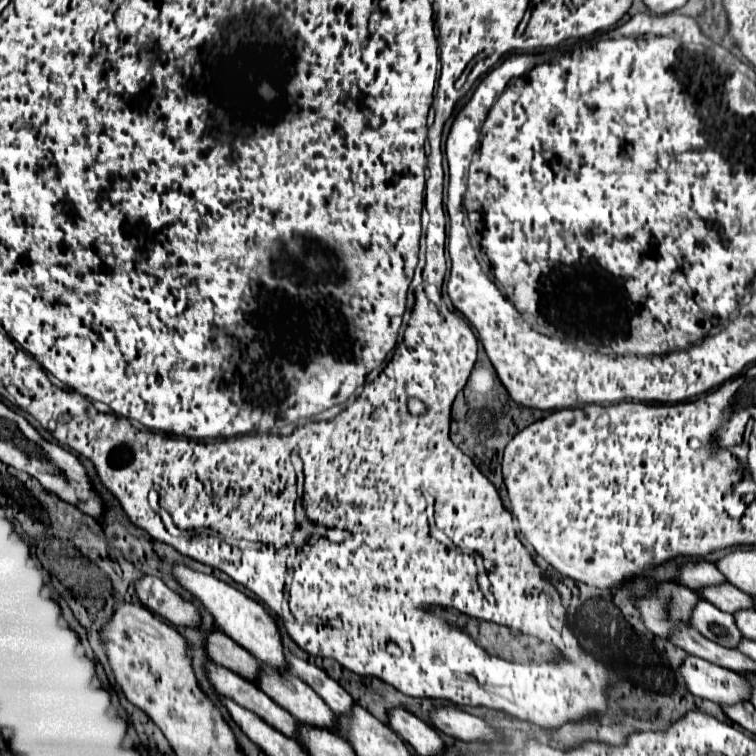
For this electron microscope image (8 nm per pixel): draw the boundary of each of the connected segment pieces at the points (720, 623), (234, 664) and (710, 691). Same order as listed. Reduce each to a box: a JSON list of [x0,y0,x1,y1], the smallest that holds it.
[[691,600,741,648],[205,630,259,682],[677,656,749,704]]

